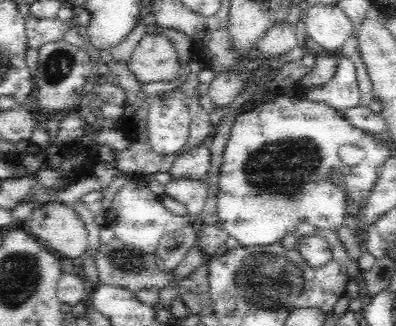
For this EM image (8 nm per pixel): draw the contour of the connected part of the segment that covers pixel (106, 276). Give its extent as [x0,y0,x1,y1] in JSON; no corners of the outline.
[93,238,173,293]

